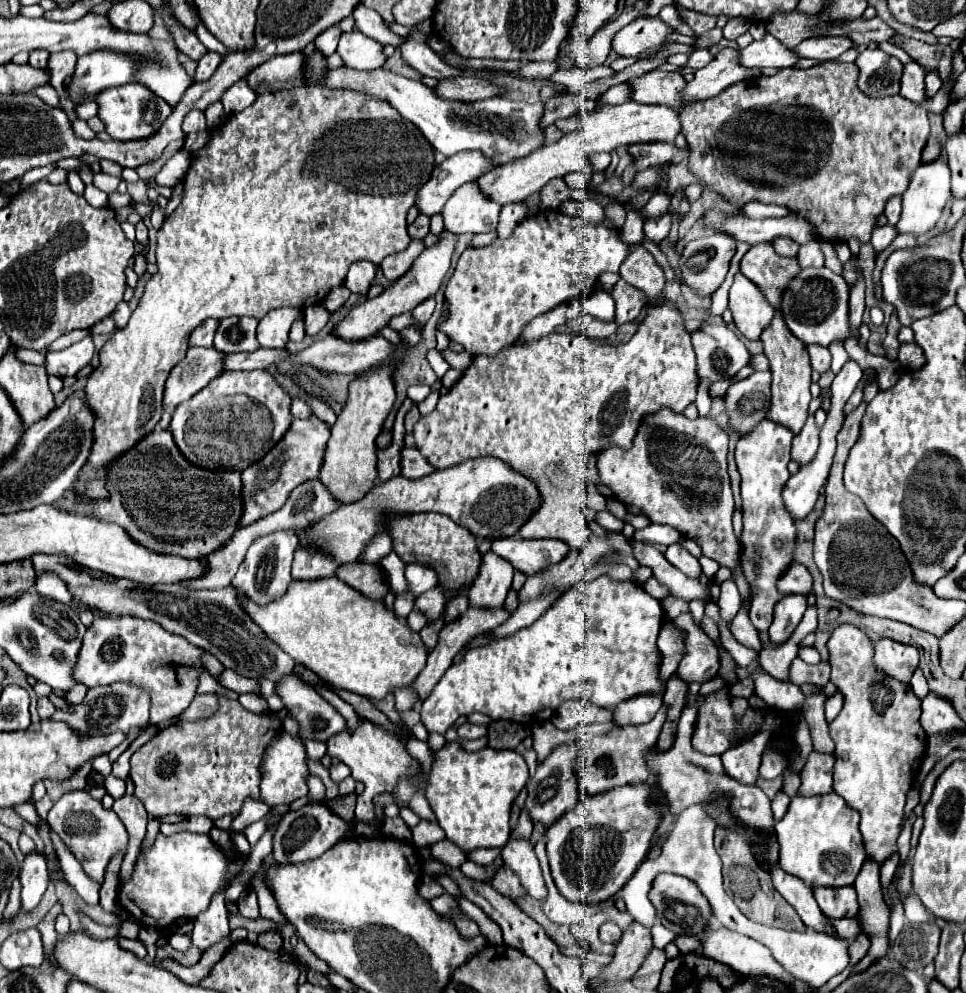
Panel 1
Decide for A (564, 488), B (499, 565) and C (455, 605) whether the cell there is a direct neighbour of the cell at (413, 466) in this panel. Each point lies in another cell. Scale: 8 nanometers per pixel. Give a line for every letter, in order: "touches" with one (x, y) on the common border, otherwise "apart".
A: touches (425, 458)
B: apart
C: apart

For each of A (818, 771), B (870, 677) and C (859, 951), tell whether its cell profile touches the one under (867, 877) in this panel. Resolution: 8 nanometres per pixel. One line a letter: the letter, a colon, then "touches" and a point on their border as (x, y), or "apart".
A: apart
B: touches (873, 859)
C: touches (868, 948)

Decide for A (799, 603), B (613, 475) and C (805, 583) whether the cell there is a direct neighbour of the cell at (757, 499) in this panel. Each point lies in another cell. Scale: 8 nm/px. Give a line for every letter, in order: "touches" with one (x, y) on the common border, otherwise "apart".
A: touches (773, 613)
B: touches (740, 550)
C: touches (778, 578)

